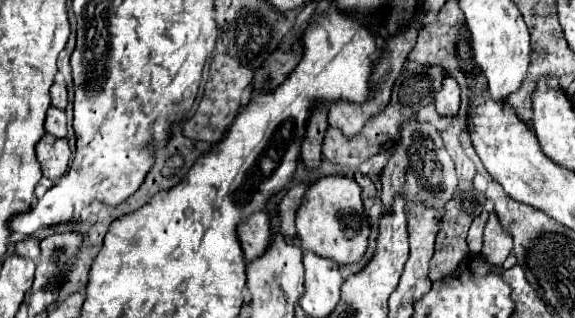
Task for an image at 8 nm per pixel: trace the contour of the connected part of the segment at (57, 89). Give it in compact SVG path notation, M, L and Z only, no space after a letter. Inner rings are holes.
M54 84L52 86L52 104L58 108L66 108L66 104L68 104L66 84Z

